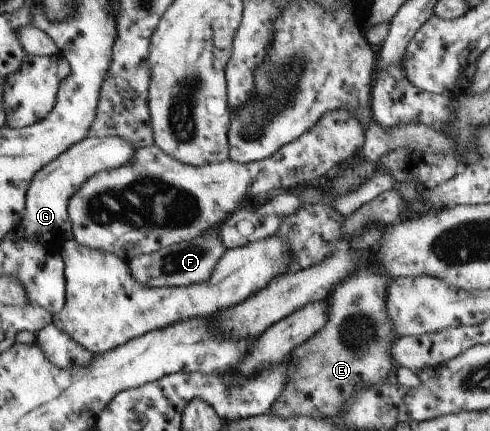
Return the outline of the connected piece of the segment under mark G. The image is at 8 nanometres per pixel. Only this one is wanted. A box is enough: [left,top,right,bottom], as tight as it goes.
[20,138,137,249]

